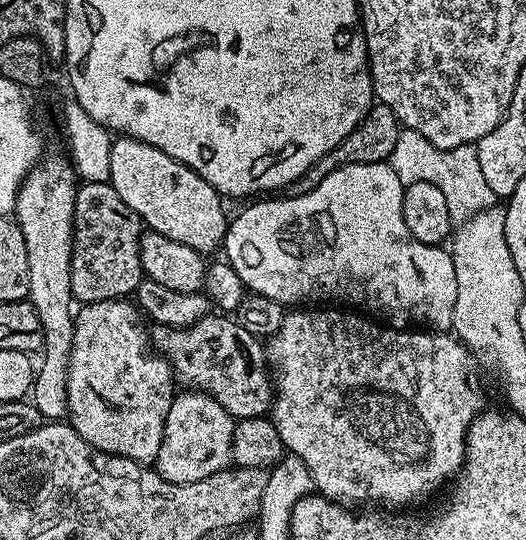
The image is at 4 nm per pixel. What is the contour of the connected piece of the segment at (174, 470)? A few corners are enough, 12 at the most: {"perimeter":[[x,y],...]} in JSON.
{"perimeter":[[176,393],[153,463],[173,484],[232,465],[235,423],[213,396]]}

